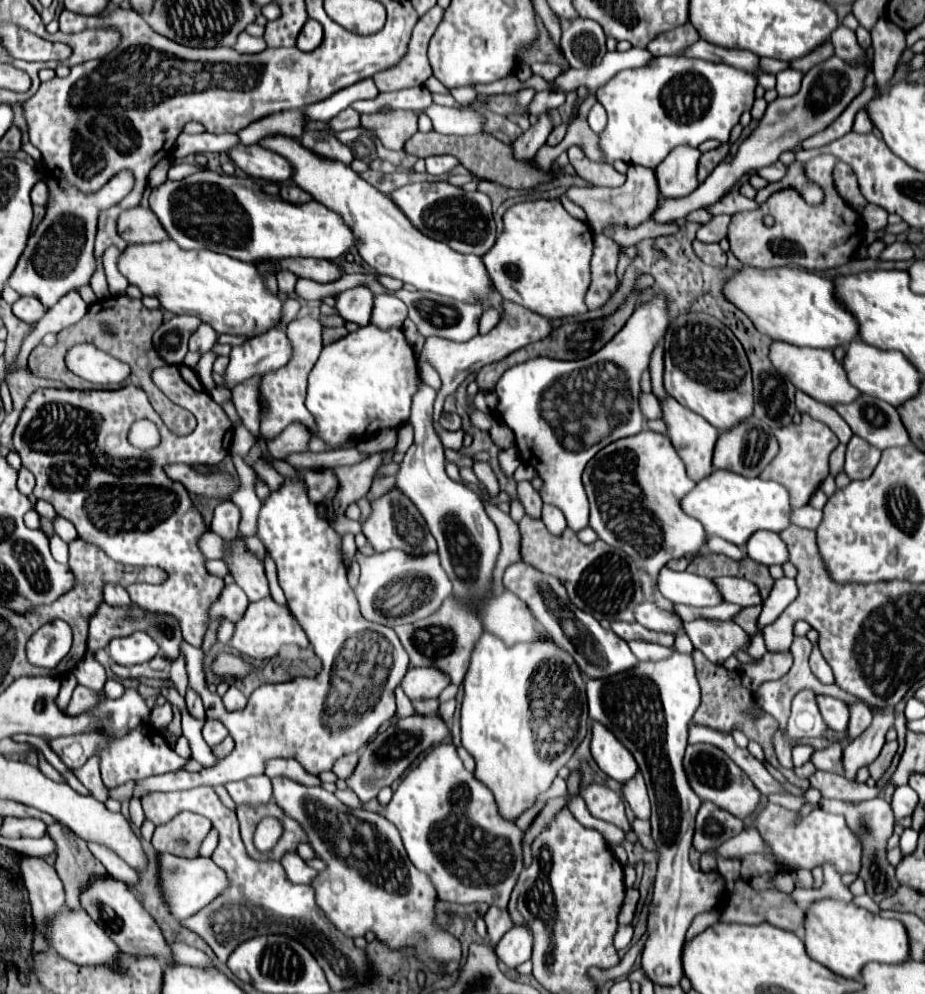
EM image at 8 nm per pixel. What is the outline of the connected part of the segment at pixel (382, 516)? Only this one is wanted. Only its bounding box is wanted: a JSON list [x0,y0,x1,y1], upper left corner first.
[361,488,437,554]

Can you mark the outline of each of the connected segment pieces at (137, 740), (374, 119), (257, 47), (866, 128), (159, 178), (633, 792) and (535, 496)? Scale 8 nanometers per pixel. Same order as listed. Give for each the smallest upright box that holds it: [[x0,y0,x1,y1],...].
[[47,724,187,788],[361,110,417,150],[233,32,267,54],[853,110,873,134],[147,158,171,188],[621,772,649,818],[517,482,541,518]]

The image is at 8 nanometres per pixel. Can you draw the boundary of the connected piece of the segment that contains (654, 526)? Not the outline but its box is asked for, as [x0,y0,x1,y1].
[583,430,705,612]

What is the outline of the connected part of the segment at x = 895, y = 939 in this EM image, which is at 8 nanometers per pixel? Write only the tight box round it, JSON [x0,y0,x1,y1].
[805,898,909,978]

